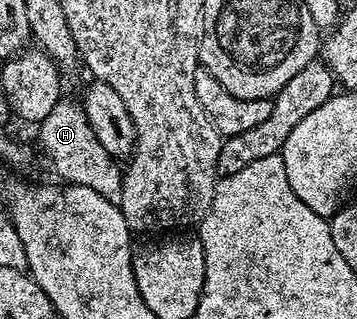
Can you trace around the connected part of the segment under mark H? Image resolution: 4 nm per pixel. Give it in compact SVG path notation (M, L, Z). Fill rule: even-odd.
M68 99L55 103L51 115L36 126L37 141L49 160L49 165L58 173L62 182L70 185L91 187L91 191L99 191L99 195L110 199L121 196L121 179L123 169L120 164L95 139L95 131L91 131L91 123L87 123L87 115L81 110L80 104Z

